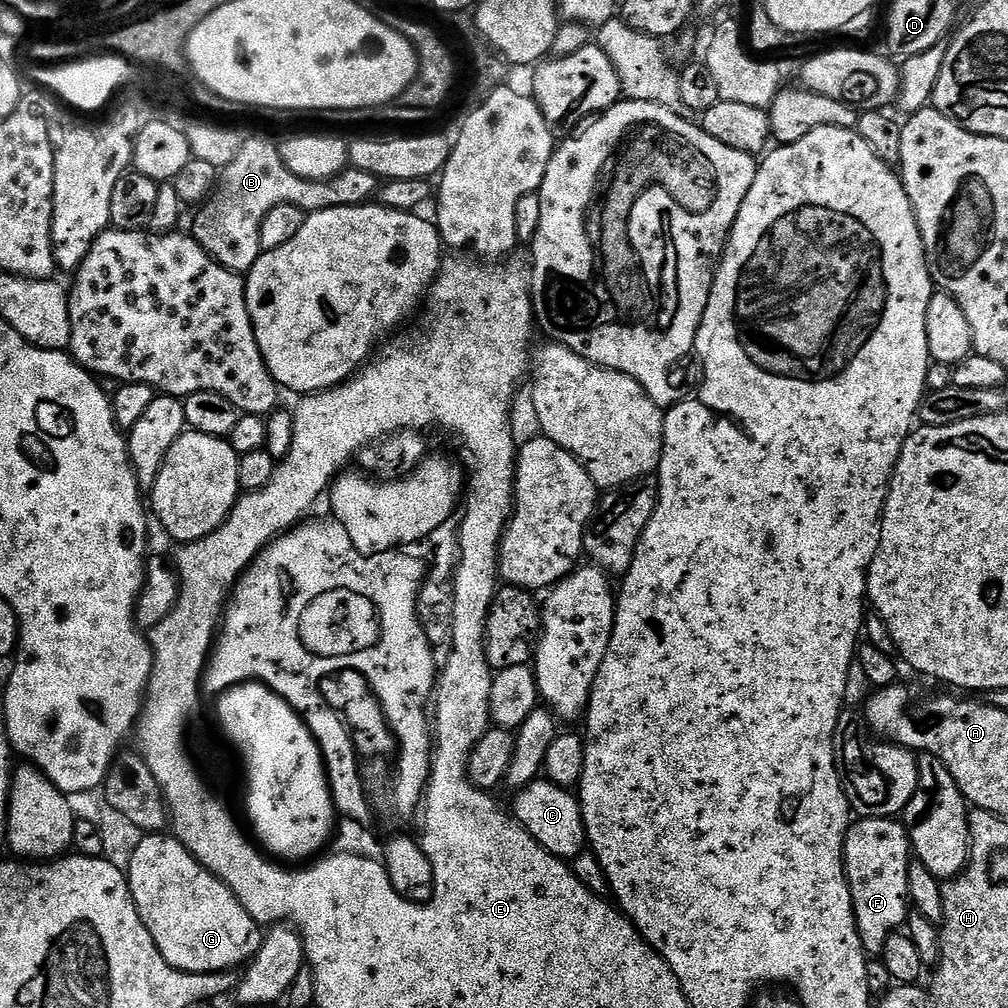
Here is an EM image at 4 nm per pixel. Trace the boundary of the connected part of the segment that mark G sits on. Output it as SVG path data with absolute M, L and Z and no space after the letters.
M145 835L126 875L138 914L172 967L182 972L227 972L247 965L256 955L262 939L261 925L246 914L232 891L171 835Z

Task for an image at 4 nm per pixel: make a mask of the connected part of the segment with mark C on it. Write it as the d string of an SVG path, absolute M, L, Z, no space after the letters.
M537 778L519 789L515 796L516 801L510 807L515 823L525 828L547 852L562 861L571 862L577 854L585 851L586 833L580 801L569 789L559 788L546 778Z

